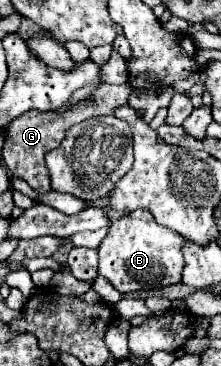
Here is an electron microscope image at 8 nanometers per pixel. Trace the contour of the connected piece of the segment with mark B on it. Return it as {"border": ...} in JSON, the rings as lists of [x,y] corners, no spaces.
{"border":[[[132,211],[110,225],[108,235],[98,247],[100,275],[106,277],[114,285],[114,289],[124,295],[132,291],[150,291],[176,285],[180,283],[182,269],[186,265],[180,251],[182,245],[184,239],[180,237],[180,233],[156,225],[148,211]]]}

